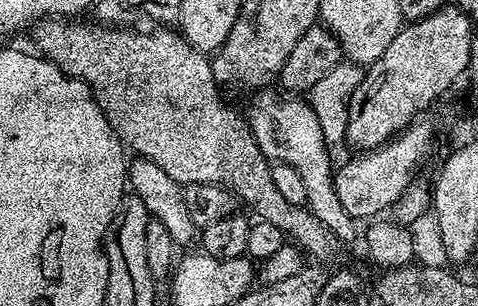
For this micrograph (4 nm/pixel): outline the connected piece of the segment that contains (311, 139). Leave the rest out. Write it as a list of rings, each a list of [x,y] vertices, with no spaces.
[[[263,96],[257,99],[247,111],[248,126],[251,134],[257,140],[258,147],[268,161],[278,164],[284,162],[289,164],[301,174],[304,181],[306,206],[315,216],[344,245],[358,241],[359,230],[357,232],[356,219],[351,214],[345,212],[342,207],[340,197],[337,196],[335,186],[335,172],[329,160],[329,144],[325,140],[321,131],[321,124],[317,119],[317,114],[313,112],[308,101],[301,98],[269,98]]]

